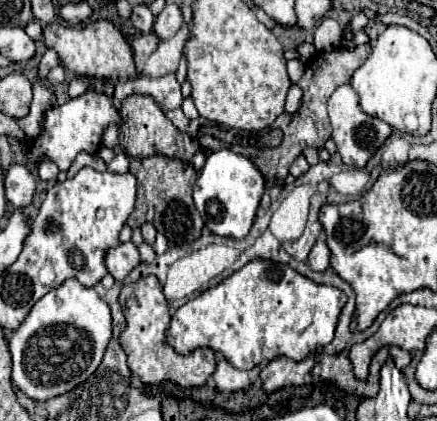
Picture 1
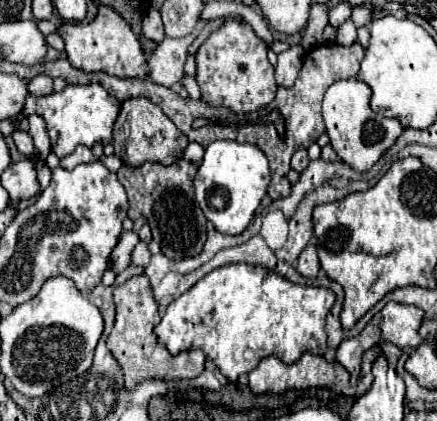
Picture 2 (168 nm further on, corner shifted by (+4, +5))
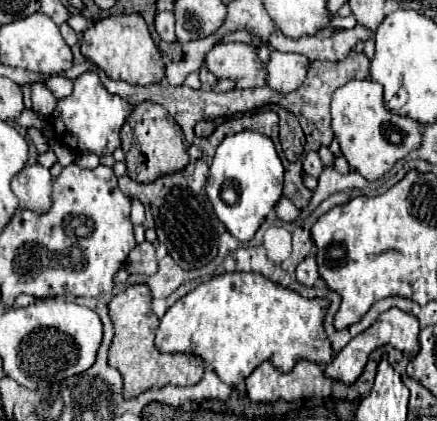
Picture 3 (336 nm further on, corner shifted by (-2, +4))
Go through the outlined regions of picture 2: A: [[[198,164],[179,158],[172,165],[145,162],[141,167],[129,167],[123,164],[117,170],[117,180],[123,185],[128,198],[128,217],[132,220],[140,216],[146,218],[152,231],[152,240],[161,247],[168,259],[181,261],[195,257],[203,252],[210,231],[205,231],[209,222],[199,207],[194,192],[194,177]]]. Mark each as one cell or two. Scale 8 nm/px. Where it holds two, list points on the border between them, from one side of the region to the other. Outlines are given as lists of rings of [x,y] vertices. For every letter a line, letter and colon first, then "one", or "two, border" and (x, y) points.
A: one

